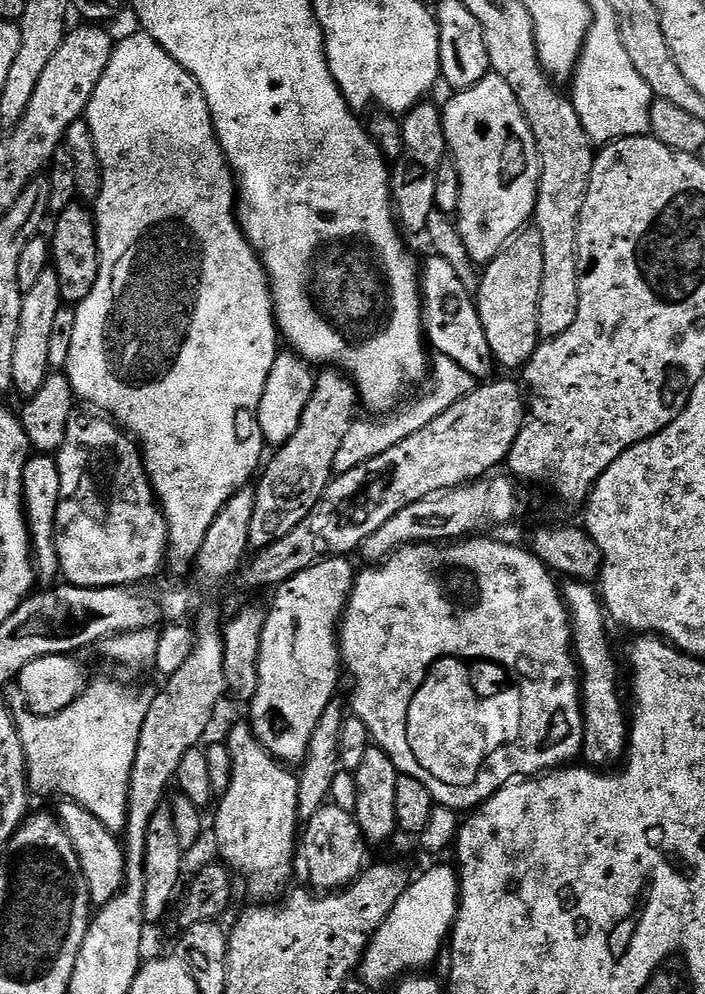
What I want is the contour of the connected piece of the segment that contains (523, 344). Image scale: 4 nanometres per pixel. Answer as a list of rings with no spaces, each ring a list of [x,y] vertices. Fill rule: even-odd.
[[[534,226],[525,227],[512,237],[512,243],[500,252],[483,269],[484,277],[480,280],[480,289],[475,289],[474,299],[478,318],[482,318],[482,330],[486,330],[486,342],[490,342],[492,356],[497,365],[503,368],[523,369],[534,350],[542,342],[538,330],[538,302],[542,294],[542,234]]]

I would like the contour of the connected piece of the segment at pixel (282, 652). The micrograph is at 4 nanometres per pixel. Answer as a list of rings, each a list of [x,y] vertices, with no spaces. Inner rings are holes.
[[[343,556],[319,560],[314,566],[302,570],[302,574],[294,574],[294,578],[279,585],[272,605],[266,608],[257,656],[257,692],[250,701],[250,723],[261,746],[285,766],[303,764],[308,756],[310,734],[314,734],[314,726],[318,718],[322,718],[322,710],[326,710],[328,703],[337,695],[336,683],[340,676],[342,680],[338,629],[358,575],[350,561]]]

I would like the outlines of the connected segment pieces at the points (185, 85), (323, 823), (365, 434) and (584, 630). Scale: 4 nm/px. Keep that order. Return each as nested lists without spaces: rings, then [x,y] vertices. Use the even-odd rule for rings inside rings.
[[[136,30],[133,36],[126,37],[121,44],[119,41],[113,47],[106,74],[102,74],[102,82],[98,82],[88,103],[86,119],[94,134],[98,162],[104,171],[102,190],[94,201],[100,269],[98,282],[94,282],[94,290],[90,290],[90,298],[75,305],[74,338],[70,341],[66,375],[72,384],[73,393],[79,399],[81,396],[86,403],[93,404],[96,407],[93,409],[107,414],[138,441],[144,454],[144,469],[148,471],[152,491],[156,493],[160,511],[168,521],[167,567],[172,567],[176,572],[184,572],[187,568],[189,571],[198,550],[202,550],[206,530],[210,530],[222,506],[230,502],[236,489],[245,487],[249,483],[248,479],[257,475],[265,459],[266,441],[258,422],[258,406],[262,402],[262,390],[266,390],[266,378],[270,378],[270,366],[274,366],[278,355],[278,329],[272,289],[260,257],[252,249],[244,229],[240,227],[238,180],[228,165],[228,159],[224,157],[220,139],[216,136],[216,126],[212,123],[212,111],[202,94],[202,86],[198,86],[194,77],[161,44],[154,42],[154,38],[150,38],[147,32]]]
[[[334,806],[318,810],[318,814],[307,820],[302,828],[302,860],[304,856],[308,863],[307,883],[324,894],[347,888],[360,877],[365,867],[364,848],[366,849],[366,841],[353,813],[338,810]]]
[[[439,354],[435,355],[431,361],[426,382],[430,384],[432,391],[416,397],[415,400],[409,399],[393,409],[385,419],[387,422],[370,422],[363,418],[353,421],[350,430],[342,438],[342,443],[334,458],[333,473],[335,475],[349,473],[350,470],[356,469],[370,458],[390,450],[391,446],[396,446],[398,442],[422,430],[423,426],[428,426],[430,422],[438,418],[439,414],[445,413],[450,406],[454,406],[454,403],[460,401],[476,387],[476,381],[468,371],[463,370],[453,359]]]
[[[573,580],[565,585],[562,595],[572,626],[572,646],[580,681],[580,712],[584,715],[582,760],[589,768],[612,770],[625,759],[628,751],[630,720],[626,715],[626,708],[624,712],[623,702],[620,701],[616,668],[608,657],[609,621],[606,619],[601,597],[591,583]]]

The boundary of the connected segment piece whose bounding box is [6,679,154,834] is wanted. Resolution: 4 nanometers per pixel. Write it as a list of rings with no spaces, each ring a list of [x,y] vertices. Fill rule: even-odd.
[[[96,680],[70,705],[53,716],[39,716],[32,713],[26,699],[17,690],[7,693],[8,707],[16,718],[16,729],[22,738],[24,767],[33,793],[48,796],[57,792],[64,800],[81,804],[102,826],[117,834],[123,833],[128,821],[128,795],[130,774],[134,770],[134,754],[138,754],[138,734],[142,734],[142,722],[146,722],[146,710],[152,705],[153,689],[127,688],[116,680]]]

